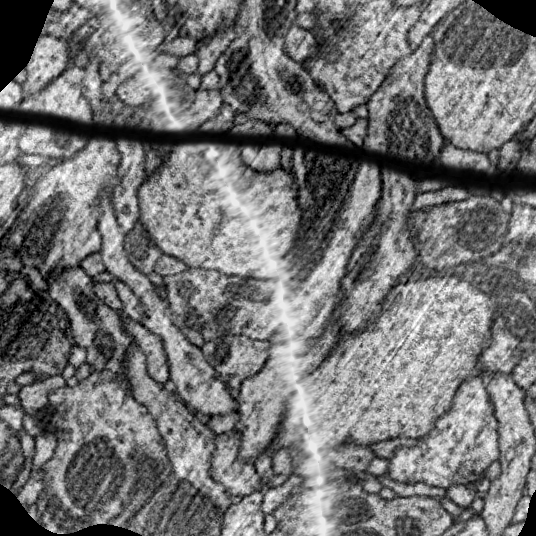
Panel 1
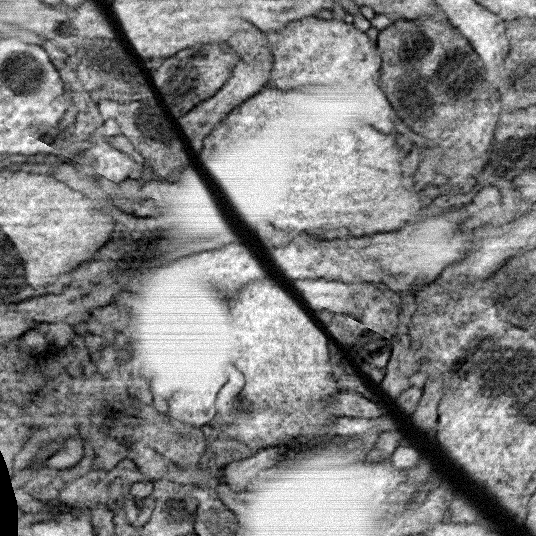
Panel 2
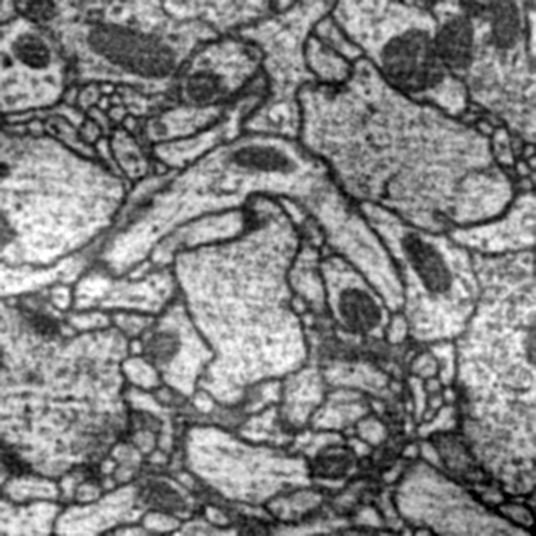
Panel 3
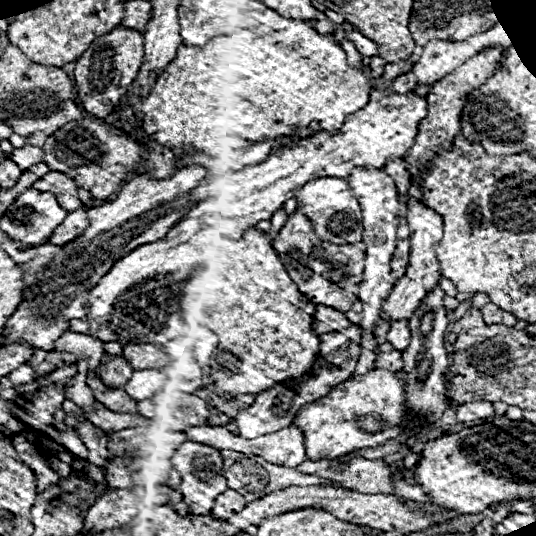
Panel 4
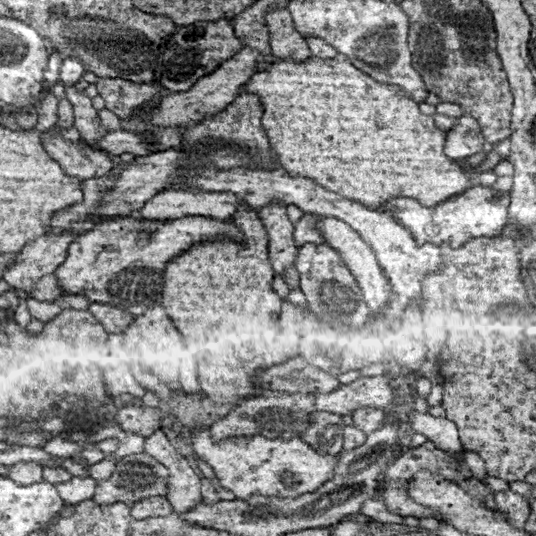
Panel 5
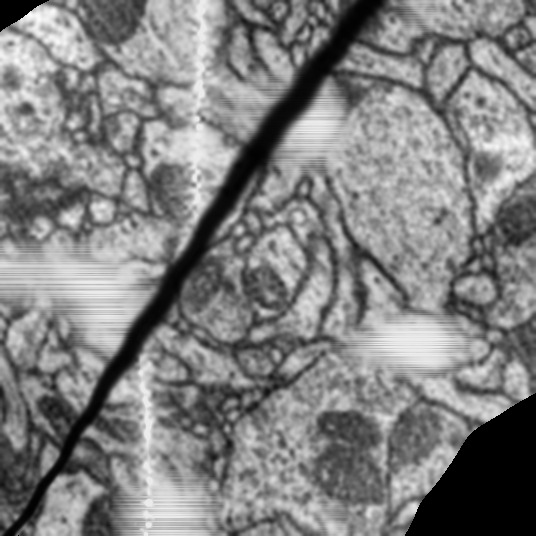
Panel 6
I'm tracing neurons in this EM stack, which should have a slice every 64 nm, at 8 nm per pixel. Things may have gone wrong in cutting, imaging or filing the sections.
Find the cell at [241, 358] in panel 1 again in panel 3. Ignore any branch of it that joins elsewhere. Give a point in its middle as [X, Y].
[357, 307]

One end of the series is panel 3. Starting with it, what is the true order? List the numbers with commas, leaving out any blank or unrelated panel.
3, 5, 6, 2, 4, 1

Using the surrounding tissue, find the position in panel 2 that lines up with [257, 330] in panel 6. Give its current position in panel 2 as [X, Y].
[389, 380]

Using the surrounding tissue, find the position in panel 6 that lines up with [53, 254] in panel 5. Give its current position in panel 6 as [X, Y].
[152, 108]

